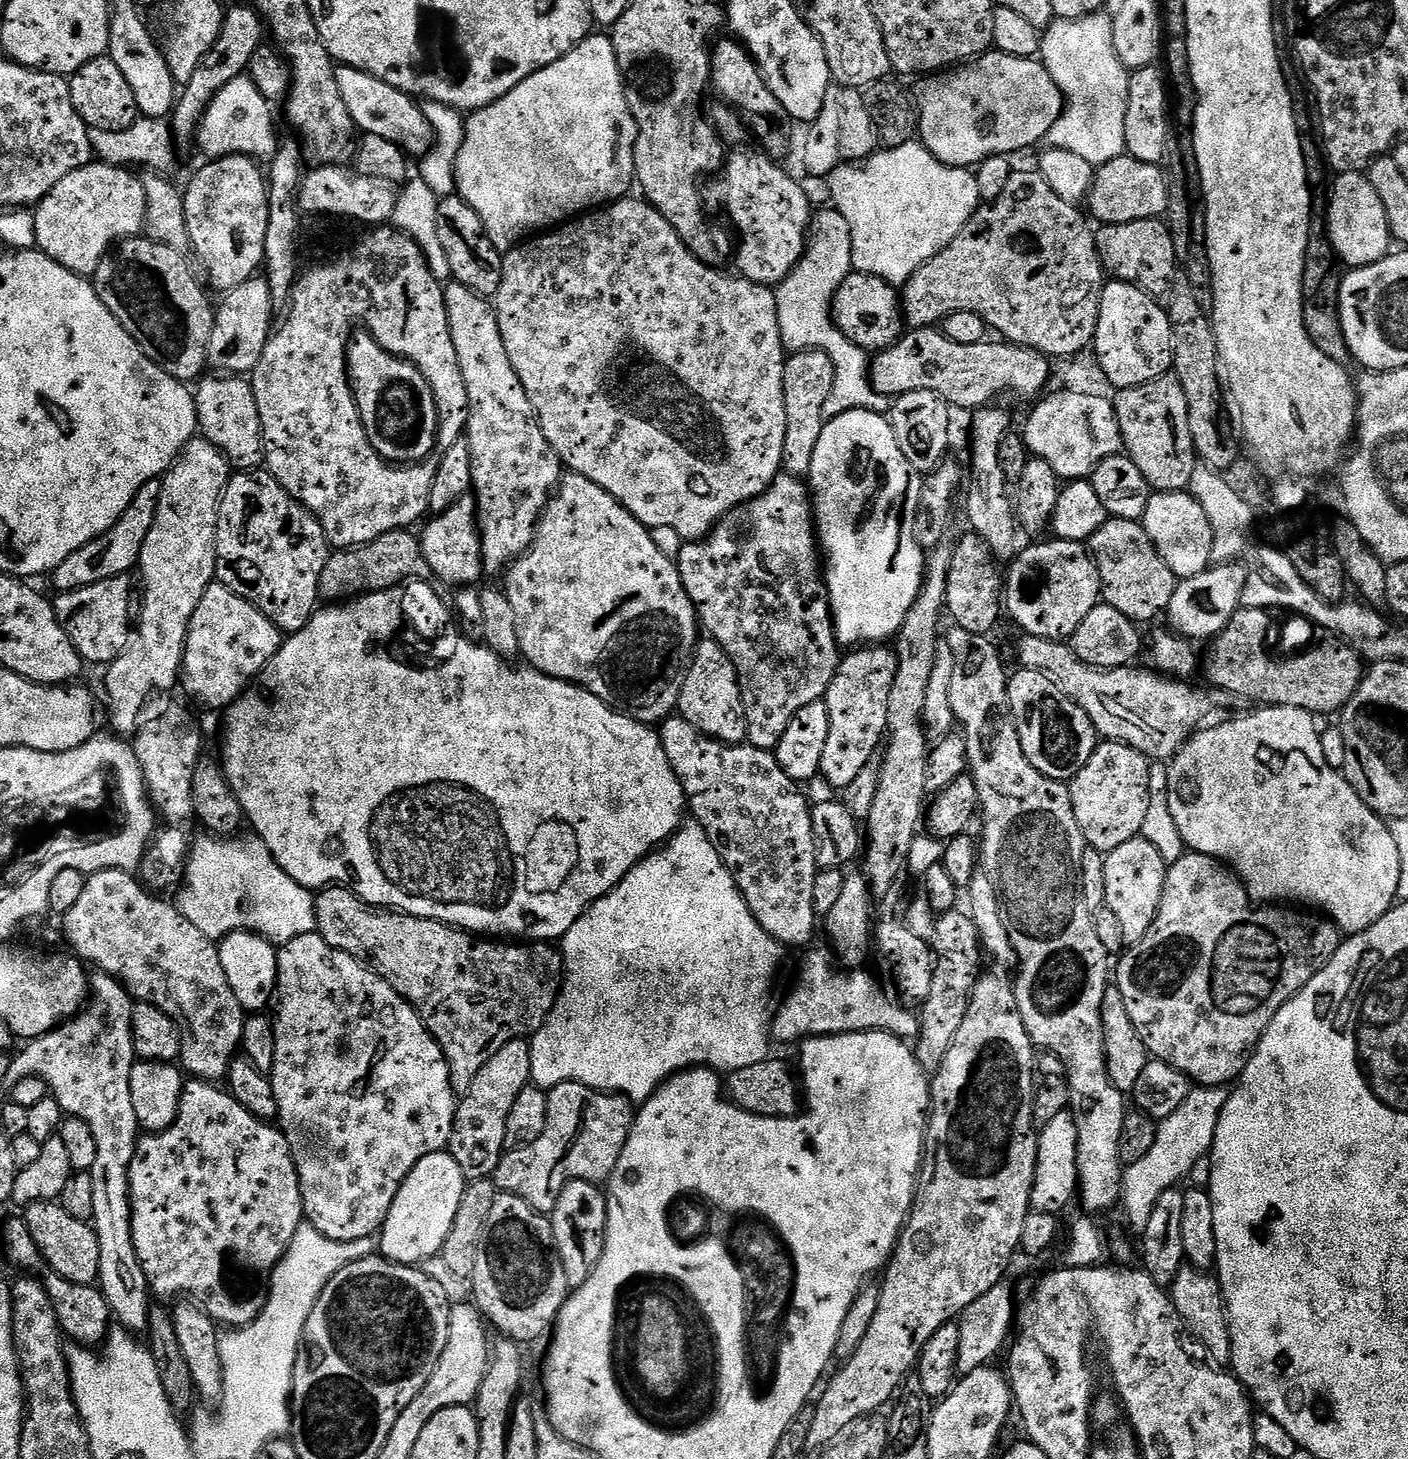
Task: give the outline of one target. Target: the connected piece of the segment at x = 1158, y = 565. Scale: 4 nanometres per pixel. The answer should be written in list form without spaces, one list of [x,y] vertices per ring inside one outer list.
[[[1110,518],[1092,535],[1090,551],[1100,575],[1103,599],[1114,610],[1122,610],[1126,618],[1137,622],[1152,620],[1159,612],[1167,613],[1178,577],[1158,554],[1141,521]]]

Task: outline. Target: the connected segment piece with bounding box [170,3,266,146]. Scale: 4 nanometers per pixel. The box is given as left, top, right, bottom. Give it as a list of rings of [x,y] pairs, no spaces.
[[[247,3],[244,4],[236,4],[232,9],[229,7],[225,11],[217,41],[195,70],[188,84],[183,85],[179,93],[176,106],[170,113],[172,135],[177,145],[182,146],[182,144],[190,143],[192,139],[193,141],[197,139],[200,122],[204,119],[204,111],[208,109],[209,102],[216,97],[216,92],[222,90],[222,86],[226,86],[234,78],[245,75],[254,54],[265,43],[265,21],[255,8]]]

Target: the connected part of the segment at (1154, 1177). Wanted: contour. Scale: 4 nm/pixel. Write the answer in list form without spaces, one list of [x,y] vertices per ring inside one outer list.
[[[1195,1087],[1185,1102],[1170,1114],[1169,1118],[1159,1121],[1154,1145],[1145,1157],[1125,1167],[1121,1175],[1122,1209],[1132,1229],[1142,1234],[1154,1210],[1154,1202],[1166,1190],[1177,1187],[1194,1166],[1211,1151],[1221,1110],[1224,1109],[1229,1093],[1224,1088]]]

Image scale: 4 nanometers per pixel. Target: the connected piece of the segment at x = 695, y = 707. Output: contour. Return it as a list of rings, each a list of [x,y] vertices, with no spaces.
[[[704,638],[697,643],[692,653],[692,663],[688,665],[688,673],[682,682],[678,712],[686,718],[686,722],[690,722],[690,726],[724,744],[747,741],[746,710],[742,702],[740,679],[726,650],[722,650],[716,640]]]

